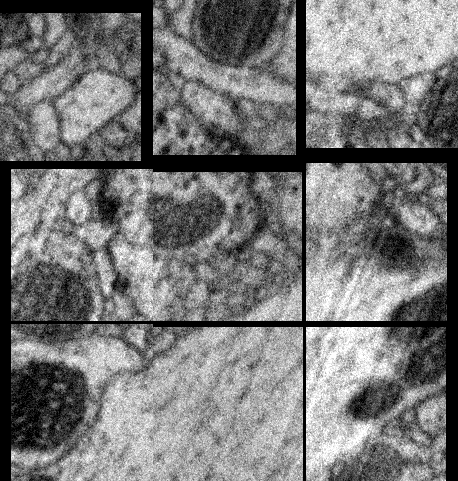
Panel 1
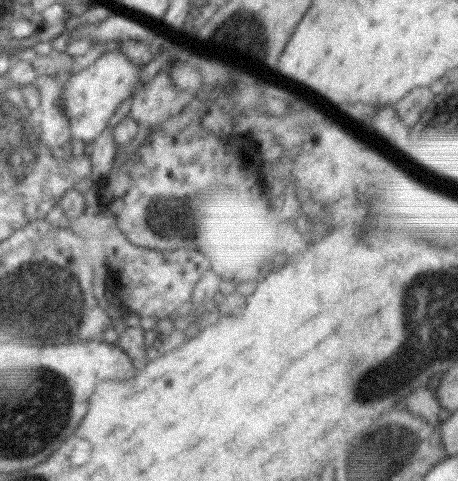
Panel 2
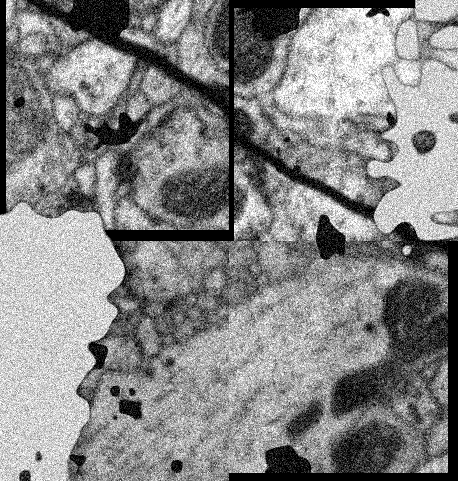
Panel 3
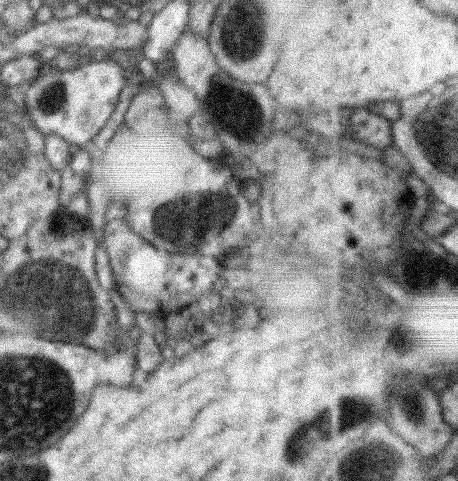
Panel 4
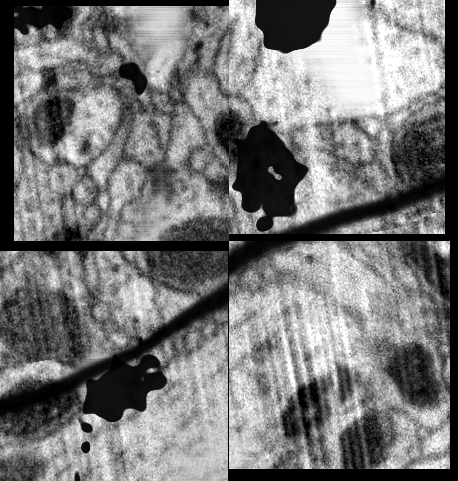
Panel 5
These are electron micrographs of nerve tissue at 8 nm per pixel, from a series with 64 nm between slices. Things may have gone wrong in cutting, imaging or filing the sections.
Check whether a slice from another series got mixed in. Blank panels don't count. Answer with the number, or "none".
none

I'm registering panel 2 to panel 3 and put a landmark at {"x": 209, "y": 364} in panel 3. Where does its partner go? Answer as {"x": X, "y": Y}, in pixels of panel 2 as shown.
{"x": 203, "y": 376}

